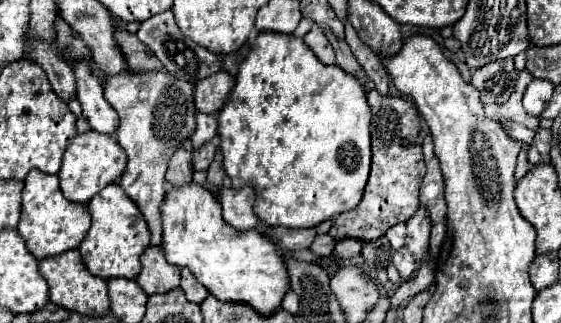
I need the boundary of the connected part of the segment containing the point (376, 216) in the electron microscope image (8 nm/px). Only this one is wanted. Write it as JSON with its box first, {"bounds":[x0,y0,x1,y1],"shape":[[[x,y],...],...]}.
{"bounds":[330,90,426,242],"shape":[[[376,90],[368,92],[368,106],[372,108],[372,166],[370,166],[370,178],[364,188],[364,196],[360,204],[350,210],[336,216],[336,224],[330,228],[330,236],[334,240],[342,238],[356,238],[362,242],[380,238],[386,234],[386,230],[398,222],[406,222],[416,210],[418,210],[418,188],[426,174],[424,166],[424,154],[422,146],[416,142],[420,138],[420,120],[418,110],[414,108],[414,102],[402,98],[402,96],[380,96]]]}

